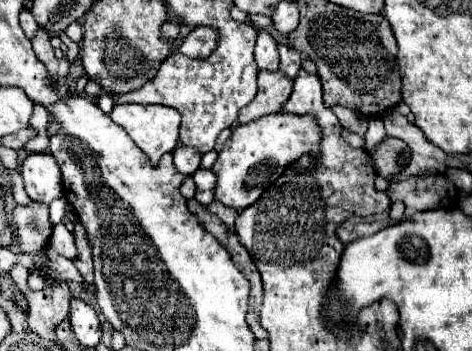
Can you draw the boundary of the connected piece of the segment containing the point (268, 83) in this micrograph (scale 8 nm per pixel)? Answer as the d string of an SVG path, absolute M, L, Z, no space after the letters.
M260 71L258 73L258 93L240 111L238 125L246 125L258 117L278 113L292 93L292 81L280 71Z

